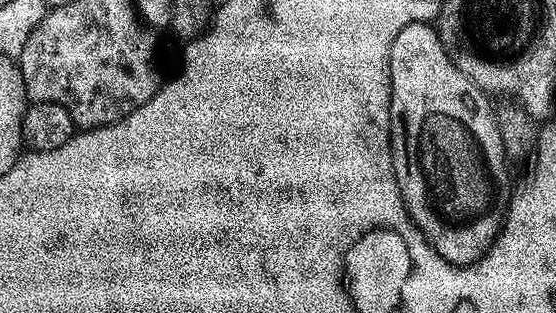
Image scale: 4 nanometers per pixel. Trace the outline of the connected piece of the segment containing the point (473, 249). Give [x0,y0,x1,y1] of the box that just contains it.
[390,22,510,266]

